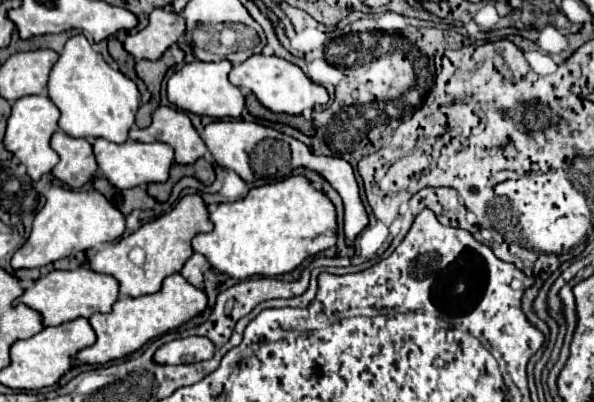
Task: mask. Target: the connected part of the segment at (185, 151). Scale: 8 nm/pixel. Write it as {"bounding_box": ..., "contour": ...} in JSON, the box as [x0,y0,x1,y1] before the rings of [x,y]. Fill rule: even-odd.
{"bounding_box":[129,107,207,163],"contour":[[[157,107],[153,113],[153,121],[147,129],[133,127],[129,131],[129,137],[135,141],[151,143],[151,141],[163,141],[169,143],[175,149],[175,161],[177,163],[195,163],[199,157],[207,153],[207,145],[191,125],[191,119],[187,113],[175,109],[175,107]]]}

